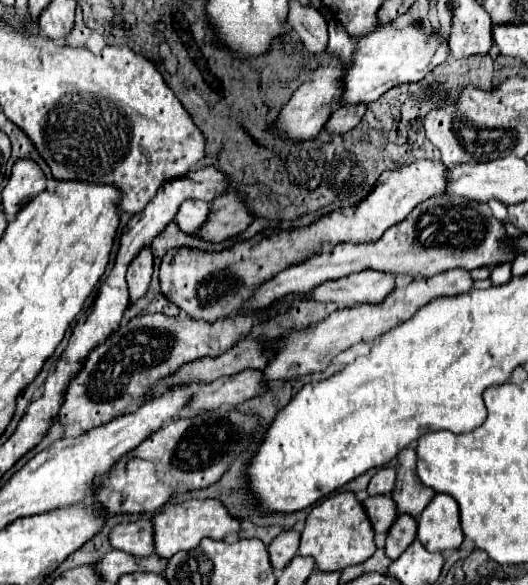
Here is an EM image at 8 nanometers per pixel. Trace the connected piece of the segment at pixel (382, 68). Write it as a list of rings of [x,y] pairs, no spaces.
[[[332,20],[328,24],[328,32],[330,32],[330,42],[326,54],[338,56],[348,66],[340,104],[346,102],[370,104],[398,84],[420,82],[428,72],[432,72],[436,66],[446,62],[450,52],[448,48],[450,28],[432,32],[426,30],[424,24],[408,24],[404,28],[400,28],[398,24],[390,24],[366,34],[364,38],[352,38],[344,32],[338,20]]]

